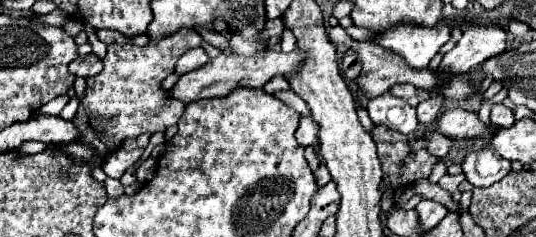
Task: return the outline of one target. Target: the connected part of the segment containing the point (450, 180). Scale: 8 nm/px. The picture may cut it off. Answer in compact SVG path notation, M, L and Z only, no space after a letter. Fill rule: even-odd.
M459 173L459 175L445 175L441 181L439 181L439 187L449 191L449 193L455 193L459 183L465 181L465 173Z

